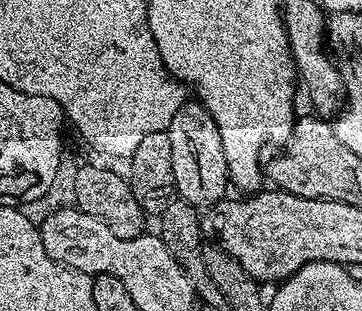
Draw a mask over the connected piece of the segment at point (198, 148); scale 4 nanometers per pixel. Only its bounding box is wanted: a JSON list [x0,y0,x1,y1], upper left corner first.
[168,101,231,209]

